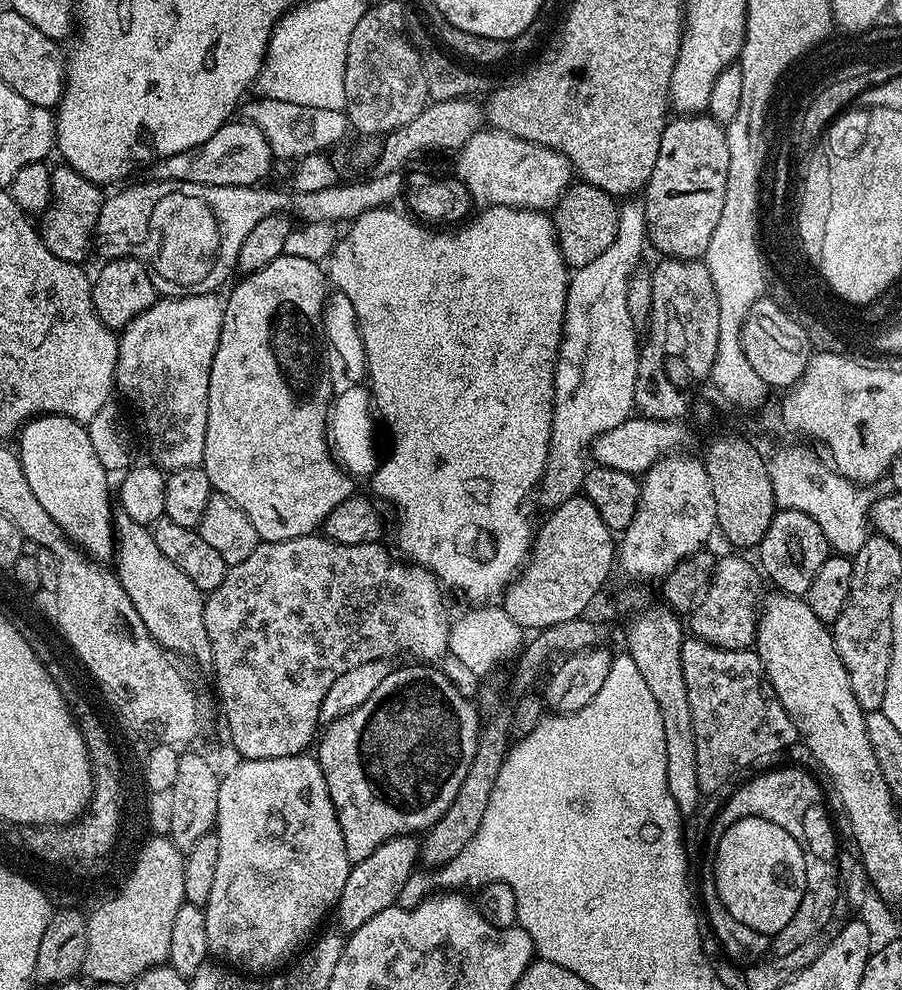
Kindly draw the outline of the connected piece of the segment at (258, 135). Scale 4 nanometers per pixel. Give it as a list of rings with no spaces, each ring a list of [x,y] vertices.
[[[229,122],[221,126],[206,142],[186,150],[182,154],[167,156],[165,160],[158,160],[151,165],[150,172],[155,179],[173,180],[174,182],[198,182],[198,186],[242,186],[251,188],[259,185],[268,176],[268,171],[274,163],[274,155],[266,134],[254,124],[245,122]]]

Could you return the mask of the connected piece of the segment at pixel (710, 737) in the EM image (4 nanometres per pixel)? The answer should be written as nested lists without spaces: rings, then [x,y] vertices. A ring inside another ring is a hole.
[[[685,639],[682,646],[682,678],[686,678],[690,715],[694,717],[701,793],[719,793],[719,788],[739,768],[748,768],[775,752],[787,753],[797,743],[794,722],[768,683],[764,664],[755,651],[735,652],[715,648],[704,640]]]

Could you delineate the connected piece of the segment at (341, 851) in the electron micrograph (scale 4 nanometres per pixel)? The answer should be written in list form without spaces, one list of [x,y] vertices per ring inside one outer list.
[[[307,753],[287,758],[250,759],[235,761],[235,765],[221,775],[218,788],[218,814],[214,835],[218,838],[218,861],[214,872],[214,885],[210,898],[204,905],[206,914],[206,938],[209,953],[217,960],[250,974],[272,974],[289,965],[309,943],[308,938],[319,926],[324,914],[340,900],[352,861],[346,854],[345,836],[338,822],[336,808],[326,786],[319,759]]]

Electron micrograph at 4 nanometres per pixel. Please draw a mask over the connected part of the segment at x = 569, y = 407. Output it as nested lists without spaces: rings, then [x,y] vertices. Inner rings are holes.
[[[628,198],[619,205],[618,234],[594,262],[575,269],[568,277],[568,298],[564,315],[564,337],[560,343],[560,353],[556,359],[554,374],[554,402],[552,403],[552,447],[548,449],[548,461],[544,467],[544,476],[538,485],[538,497],[544,510],[560,507],[562,502],[581,495],[584,487],[584,473],[590,467],[590,449],[592,443],[606,430],[622,426],[633,415],[636,408],[634,390],[638,378],[641,341],[636,341],[638,330],[630,310],[626,306],[626,286],[632,273],[641,267],[640,255],[646,249],[648,227],[643,199]]]

